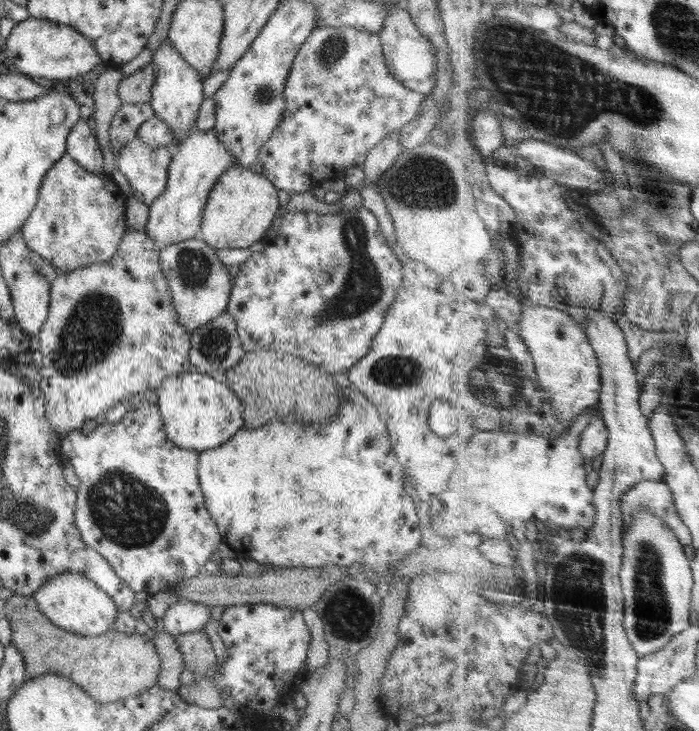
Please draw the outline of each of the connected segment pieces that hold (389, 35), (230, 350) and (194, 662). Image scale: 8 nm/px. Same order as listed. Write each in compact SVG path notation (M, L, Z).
M396 4L390 10L390 14L382 23L379 36L385 64L392 76L405 84L406 88L425 96L430 95L436 86L436 72L438 70L436 50L430 40L418 31L405 7L400 8L400 5Z
M227 310L209 323L191 331L189 361L199 373L224 378L225 373L243 358L244 353L237 333L236 321Z
M204 630L177 635L185 668L193 672L194 682L183 685L177 693L188 703L202 708L220 708L224 696L215 683L217 659Z

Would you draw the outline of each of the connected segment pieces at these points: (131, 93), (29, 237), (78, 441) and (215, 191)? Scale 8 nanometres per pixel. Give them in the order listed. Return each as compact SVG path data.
M147 63L133 75L126 76L119 84L118 96L125 104L144 104L151 99L151 88L154 83L155 68Z
M65 152L44 175L36 206L22 225L22 238L32 252L53 264L56 272L65 273L75 268L106 262L116 254L122 235L128 228L125 216L127 198L109 171L88 172Z
M142 398L136 406L118 421L99 424L89 434L83 434L81 430L70 431L60 440L61 452L69 458L80 481L76 492L75 524L78 528L82 542L103 557L114 569L114 572L134 591L147 592L150 596L156 592L164 592L169 586L174 586L179 580L196 577L203 573L203 566L210 561L210 556L218 552L218 546L223 542L221 532L218 532L216 523L212 521L212 515L208 513L200 480L198 476L199 452L180 448L173 443L166 434L162 415L157 403L149 403Z
M239 164L232 165L212 187L209 199L203 212L199 237L213 249L220 248L249 248L254 242L265 241L266 230L272 226L272 220L277 217L276 212L281 208L277 188L264 174L252 172Z

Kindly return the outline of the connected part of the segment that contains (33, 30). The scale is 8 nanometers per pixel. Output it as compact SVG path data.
M32 17L15 23L12 33L6 40L5 55L6 63L15 71L29 78L37 78L40 82L44 80L45 84L52 80L76 80L104 64L94 45L76 29L68 24Z

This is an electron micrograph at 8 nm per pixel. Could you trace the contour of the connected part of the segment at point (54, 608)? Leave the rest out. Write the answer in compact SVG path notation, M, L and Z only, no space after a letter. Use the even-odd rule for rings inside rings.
M64 573L51 576L32 597L42 615L67 632L80 636L98 636L114 629L117 606L107 592L82 574Z

